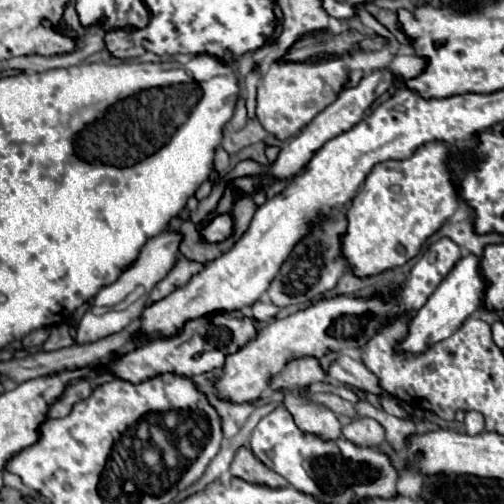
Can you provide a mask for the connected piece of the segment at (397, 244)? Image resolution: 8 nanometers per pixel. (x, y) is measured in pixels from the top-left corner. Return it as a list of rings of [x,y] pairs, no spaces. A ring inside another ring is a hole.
[[[427,143],[409,159],[387,161],[373,167],[345,213],[347,231],[339,237],[341,255],[355,277],[377,275],[405,265],[419,253],[423,241],[455,213],[459,195],[453,175],[449,173],[453,153],[457,153],[457,149],[449,149],[443,143]]]

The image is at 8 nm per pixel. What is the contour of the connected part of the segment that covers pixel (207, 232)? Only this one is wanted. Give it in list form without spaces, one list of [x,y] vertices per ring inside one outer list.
[[[221,213],[221,215],[215,215],[211,221],[205,221],[201,227],[199,227],[199,233],[205,241],[209,243],[221,243],[225,239],[229,239],[233,233],[235,233],[235,223],[233,223],[233,217],[229,213]]]

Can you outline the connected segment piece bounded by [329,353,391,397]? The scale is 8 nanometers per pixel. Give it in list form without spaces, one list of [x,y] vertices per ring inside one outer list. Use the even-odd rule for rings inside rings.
[[[341,353],[335,363],[331,363],[329,377],[335,379],[335,381],[339,381],[339,383],[357,387],[357,389],[363,391],[363,393],[373,393],[373,395],[377,395],[377,397],[381,397],[381,395],[391,397],[391,395],[381,387],[379,379],[365,367],[365,363],[361,363],[361,361],[355,359],[355,357],[349,357],[349,355],[345,355],[345,353]]]

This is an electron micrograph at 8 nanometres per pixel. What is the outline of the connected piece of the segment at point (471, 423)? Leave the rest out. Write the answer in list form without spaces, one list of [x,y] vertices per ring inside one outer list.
[[[467,411],[465,415],[465,429],[469,435],[477,435],[485,429],[485,417],[479,411]]]

